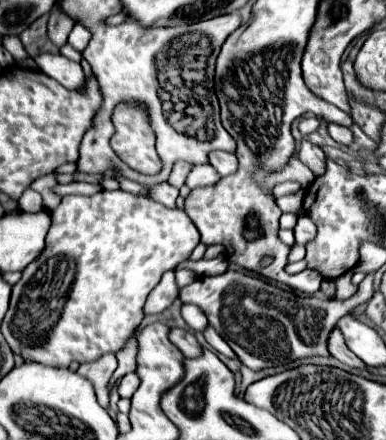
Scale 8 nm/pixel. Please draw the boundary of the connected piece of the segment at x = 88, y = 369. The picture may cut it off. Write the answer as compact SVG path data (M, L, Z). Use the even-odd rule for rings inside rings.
M105 354L99 360L81 364L79 370L77 370L81 376L85 376L93 384L97 400L99 400L99 404L103 408L109 406L107 386L109 386L109 380L111 380L111 376L113 376L115 370L117 370L117 358L115 358L115 354Z

